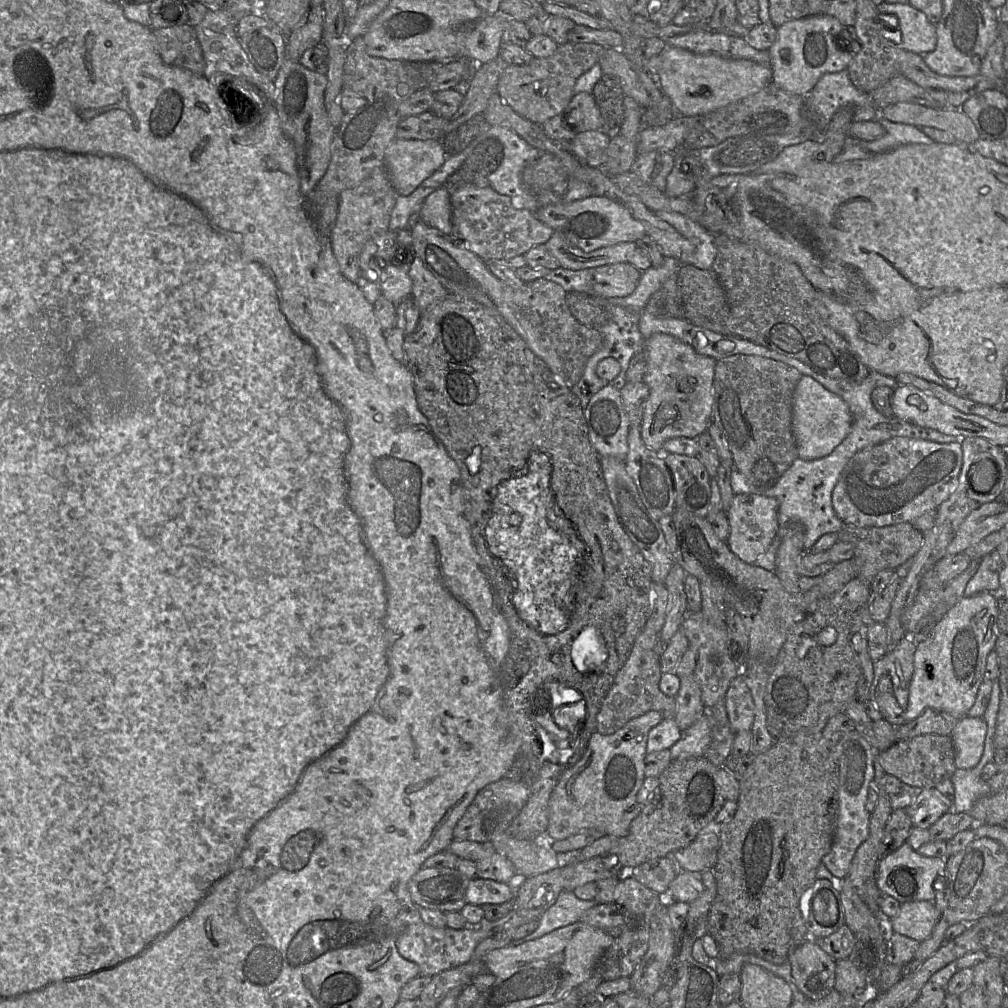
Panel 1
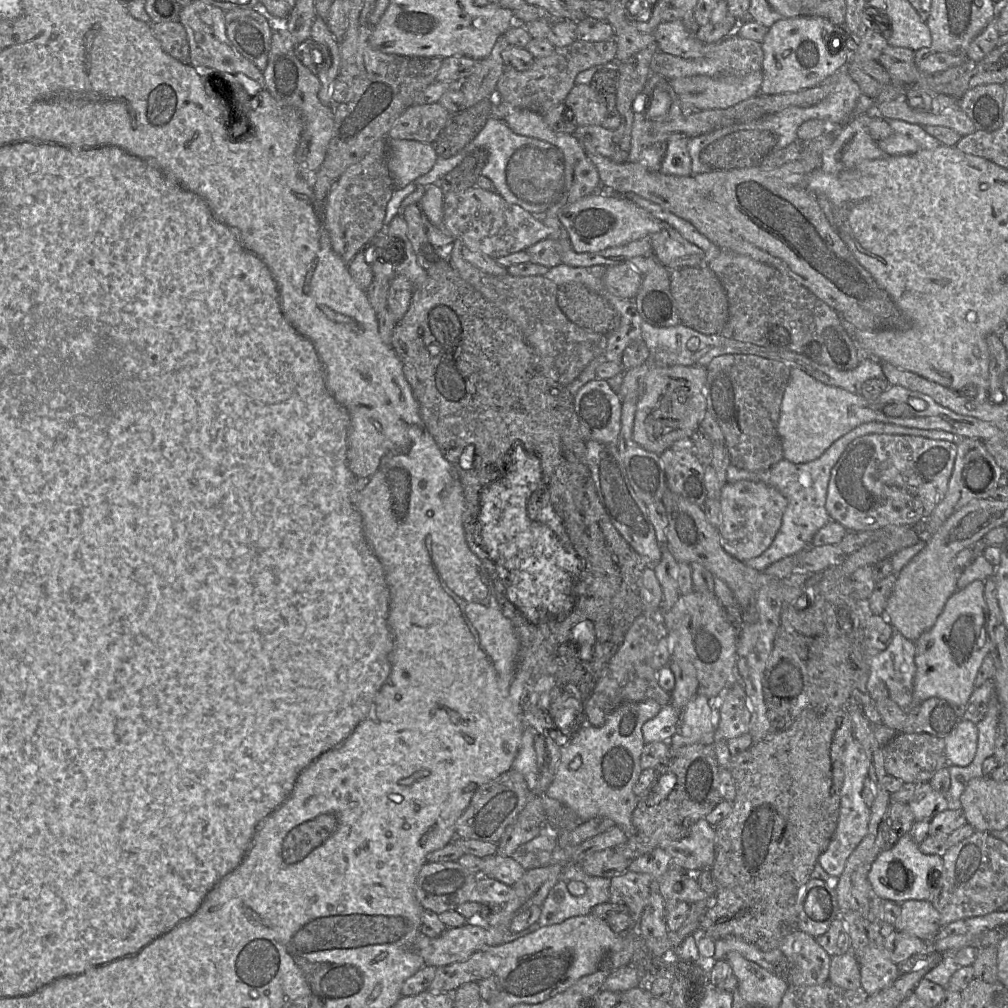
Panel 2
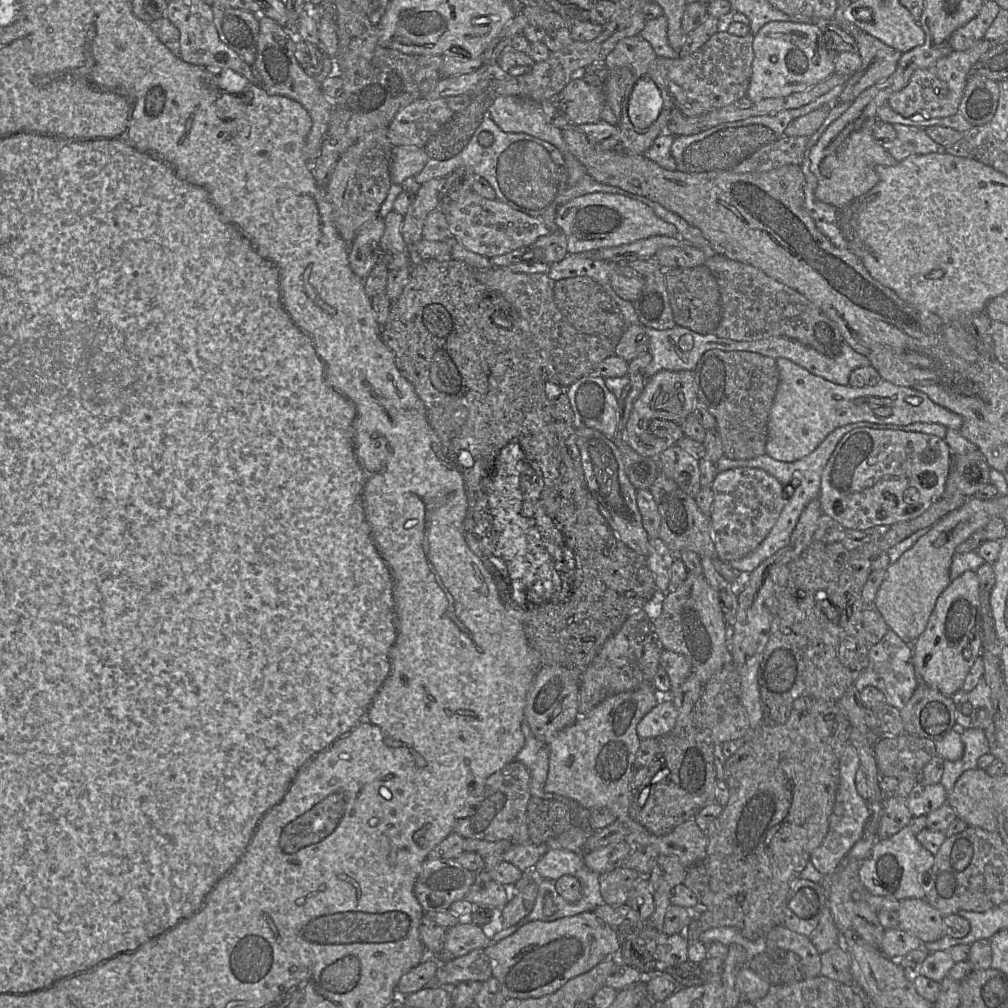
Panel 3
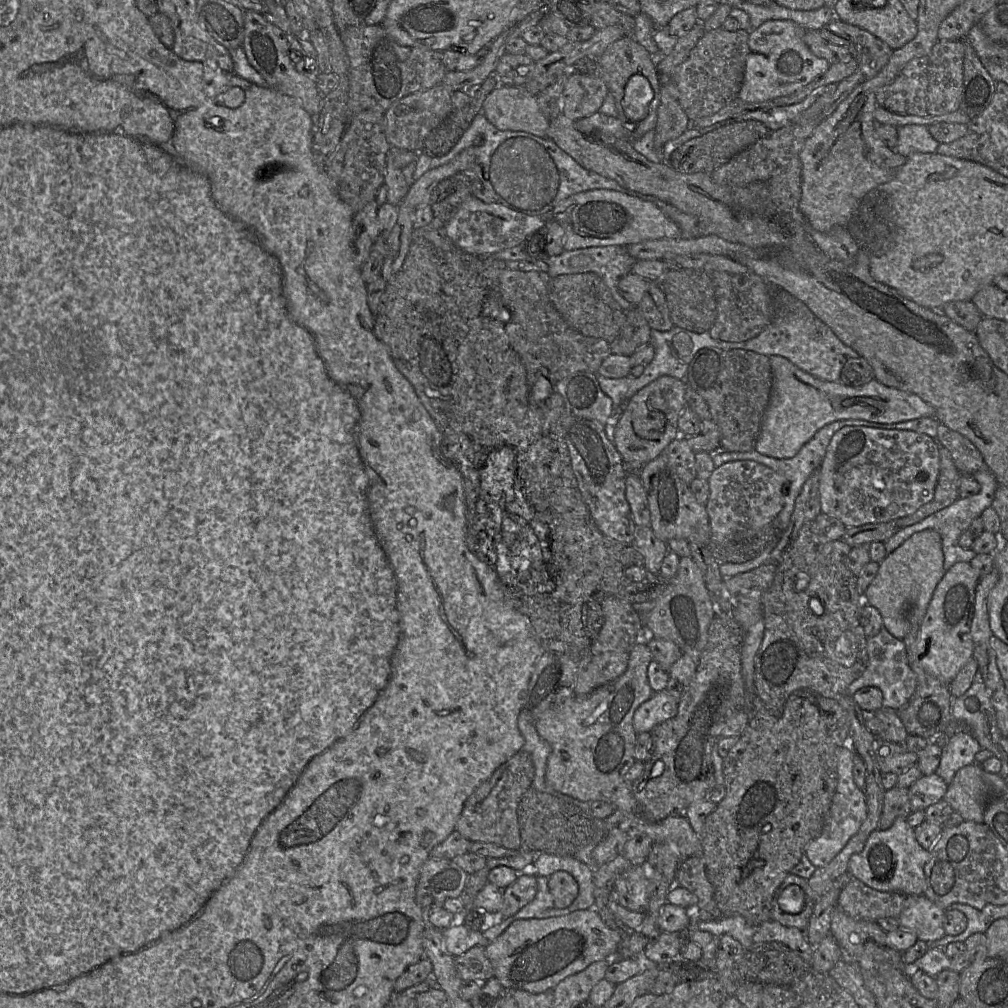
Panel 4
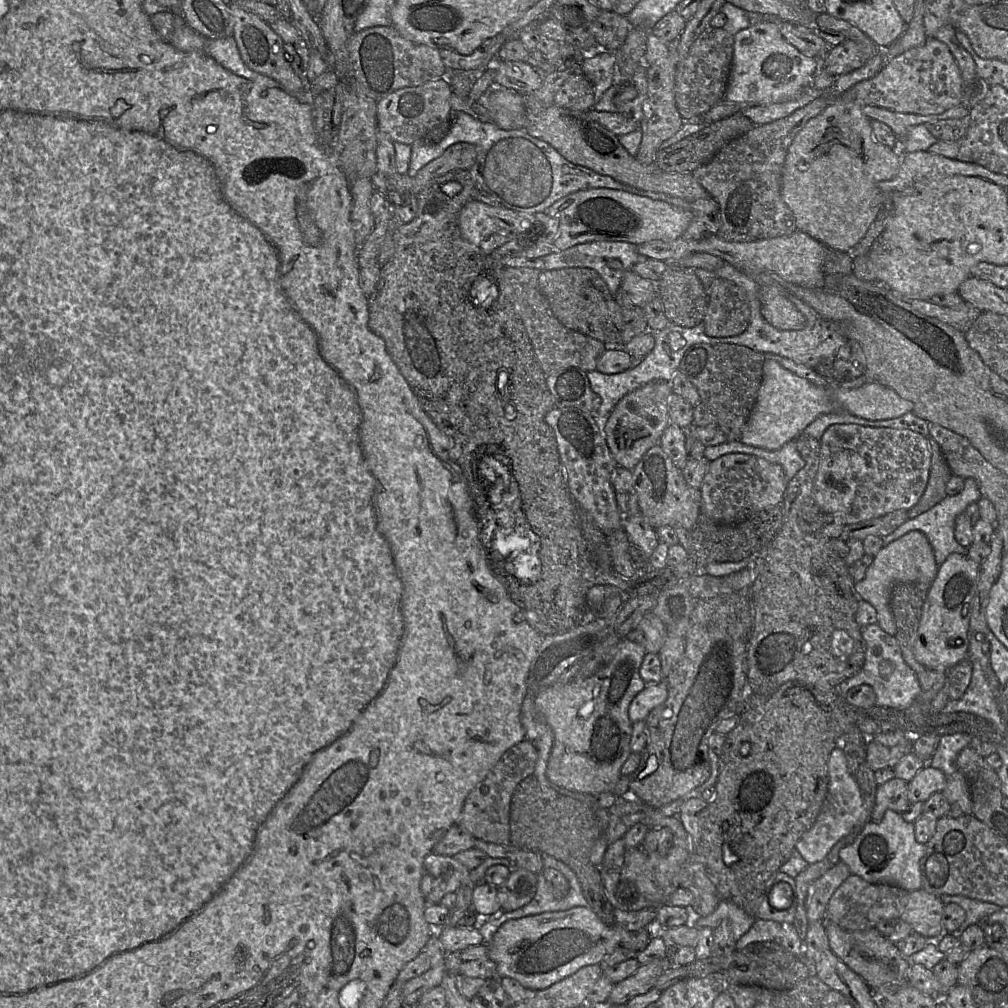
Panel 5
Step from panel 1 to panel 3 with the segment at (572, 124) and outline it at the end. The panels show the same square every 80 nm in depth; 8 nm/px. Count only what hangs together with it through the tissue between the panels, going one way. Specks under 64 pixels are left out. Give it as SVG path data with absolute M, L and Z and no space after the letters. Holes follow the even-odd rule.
M584 78L571 79L562 91L564 111L575 125L598 122L606 106L604 88L588 84Z

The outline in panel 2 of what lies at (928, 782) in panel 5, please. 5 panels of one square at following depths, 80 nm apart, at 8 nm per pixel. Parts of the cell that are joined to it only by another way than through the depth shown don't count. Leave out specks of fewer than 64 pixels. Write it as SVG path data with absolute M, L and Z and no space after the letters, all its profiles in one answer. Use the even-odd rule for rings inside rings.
M927 782L917 784L914 795L908 804L915 821L927 822L952 805L944 794L934 790Z

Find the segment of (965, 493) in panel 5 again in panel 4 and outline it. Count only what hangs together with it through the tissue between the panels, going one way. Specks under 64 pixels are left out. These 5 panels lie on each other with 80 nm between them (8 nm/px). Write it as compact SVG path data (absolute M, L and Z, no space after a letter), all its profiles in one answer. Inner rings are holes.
M978 471L972 474L972 477L979 483L980 491L972 496L959 498L950 506L928 516L921 522L899 529L897 533L885 541L887 554L892 553L904 541L914 533L932 529L938 532L942 538L942 550L944 554L944 569L949 570L957 562L969 562L976 556L976 552L970 549L964 549L958 544L960 535L969 528L971 522L979 517L988 507L992 506L995 491L999 485L995 475L990 471Z

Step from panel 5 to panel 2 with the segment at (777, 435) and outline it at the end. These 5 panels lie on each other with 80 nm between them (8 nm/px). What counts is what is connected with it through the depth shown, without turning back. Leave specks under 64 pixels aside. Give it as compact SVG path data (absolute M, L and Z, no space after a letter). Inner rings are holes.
M791 368L790 379L784 393L781 415L777 425L778 435L783 448L784 460L792 463L807 463L818 459L839 438L857 426L867 422L883 422L899 426L913 427L926 430L943 430L960 437L977 438L980 440L1005 438L1005 434L991 423L972 416L957 414L956 412L938 404L930 396L912 391L899 385L891 385L875 400L868 400L862 394L850 393L842 388L826 385L805 371Z

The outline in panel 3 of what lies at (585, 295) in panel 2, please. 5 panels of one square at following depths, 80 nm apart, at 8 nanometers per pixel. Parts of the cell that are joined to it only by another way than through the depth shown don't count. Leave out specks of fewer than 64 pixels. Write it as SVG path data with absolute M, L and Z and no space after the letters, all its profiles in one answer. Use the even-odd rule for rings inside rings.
M578 276L555 281L553 293L558 309L577 331L617 341L625 330L621 311L593 279Z

